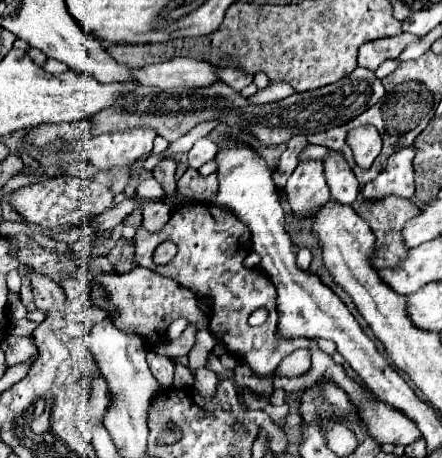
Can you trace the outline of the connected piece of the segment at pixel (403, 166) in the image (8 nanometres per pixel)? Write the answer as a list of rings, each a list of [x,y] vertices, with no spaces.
[[[401,148],[397,150],[385,170],[371,180],[369,184],[363,186],[363,196],[365,198],[381,198],[381,196],[401,196],[401,198],[411,198],[415,192],[413,186],[413,156],[415,156],[415,148]]]

